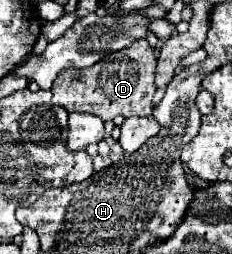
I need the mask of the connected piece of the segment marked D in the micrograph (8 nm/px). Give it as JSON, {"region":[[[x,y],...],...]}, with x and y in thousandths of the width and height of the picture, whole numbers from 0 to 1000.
{"region":[[[629,150],[578,157],[560,181],[448,236],[414,244],[379,283],[276,283],[259,315],[224,339],[224,402],[293,425],[293,441],[388,441],[440,457],[440,472],[483,472],[500,457],[647,457],[672,283],[672,220]]]}

